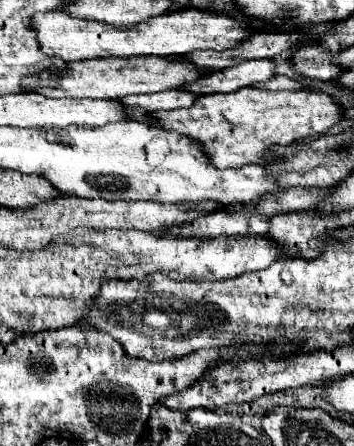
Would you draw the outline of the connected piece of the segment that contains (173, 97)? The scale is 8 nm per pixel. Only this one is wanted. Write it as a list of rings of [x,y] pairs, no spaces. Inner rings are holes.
[[[178,89],[178,91],[160,91],[154,95],[130,95],[130,99],[118,99],[120,103],[126,103],[126,107],[146,107],[150,111],[158,109],[180,109],[180,107],[190,107],[196,103],[198,95]]]

